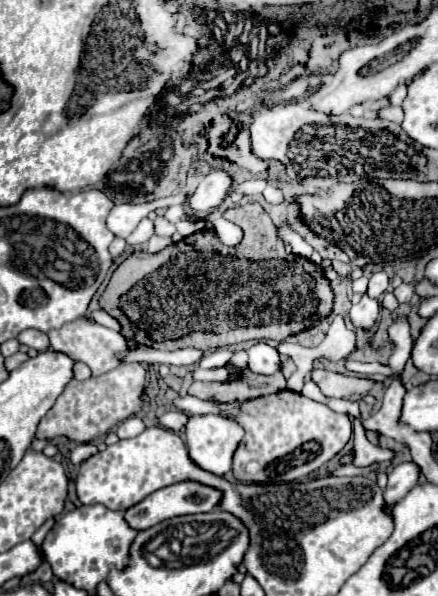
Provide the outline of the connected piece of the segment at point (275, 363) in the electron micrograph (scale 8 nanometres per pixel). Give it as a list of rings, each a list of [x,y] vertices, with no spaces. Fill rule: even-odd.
[[[258,343],[258,345],[252,345],[248,349],[248,363],[250,363],[250,369],[258,375],[274,375],[280,371],[282,363],[280,363],[280,355],[274,347],[266,345],[266,343]]]

